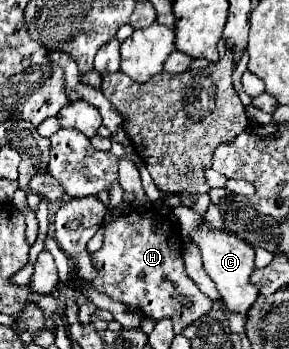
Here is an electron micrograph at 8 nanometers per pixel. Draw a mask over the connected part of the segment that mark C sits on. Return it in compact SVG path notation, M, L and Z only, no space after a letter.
M201 220L201 224L187 234L187 240L193 242L199 248L199 252L203 256L205 272L215 282L223 304L229 310L233 310L233 312L247 314L247 310L251 308L251 304L259 296L257 288L253 288L253 284L249 282L249 276L255 270L255 262L253 262L255 252L253 252L253 248L247 242L239 240L237 236L233 236L233 234L229 234L225 230L213 230L213 228L209 228L209 224L205 220Z

